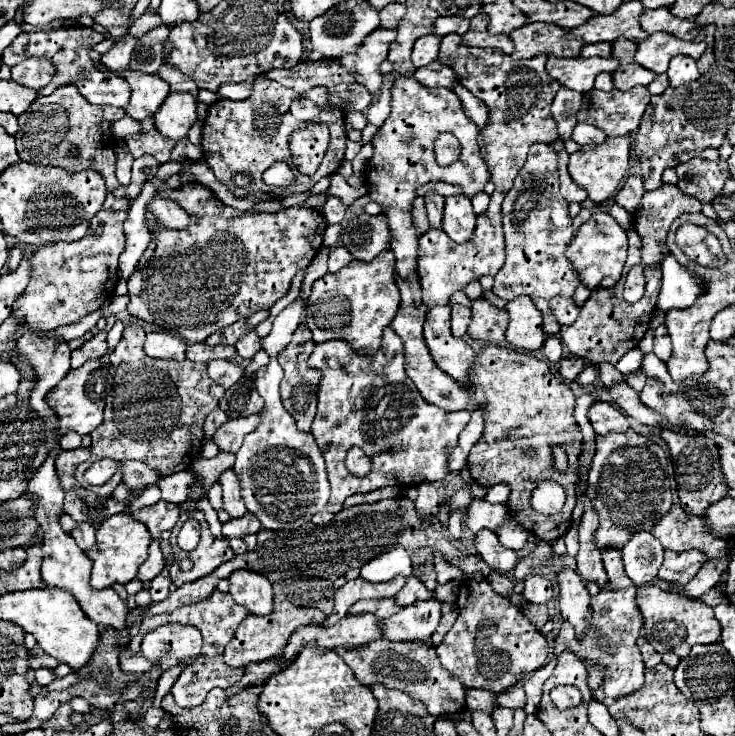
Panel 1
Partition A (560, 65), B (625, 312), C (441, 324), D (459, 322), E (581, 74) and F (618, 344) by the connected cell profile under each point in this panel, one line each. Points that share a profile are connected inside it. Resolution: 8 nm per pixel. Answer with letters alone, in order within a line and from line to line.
A E
B F
C
D

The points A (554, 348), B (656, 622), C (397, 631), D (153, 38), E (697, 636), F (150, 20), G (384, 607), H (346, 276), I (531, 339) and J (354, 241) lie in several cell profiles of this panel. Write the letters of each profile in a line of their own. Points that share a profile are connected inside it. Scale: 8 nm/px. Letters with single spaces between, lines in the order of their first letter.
A
B E
C
D
F
G
H
I
J

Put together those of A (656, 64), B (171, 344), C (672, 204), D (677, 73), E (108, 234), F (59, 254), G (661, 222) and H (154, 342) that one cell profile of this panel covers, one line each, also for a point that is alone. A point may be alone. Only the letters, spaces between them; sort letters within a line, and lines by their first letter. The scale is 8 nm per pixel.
A
B H
C G
D
E F

